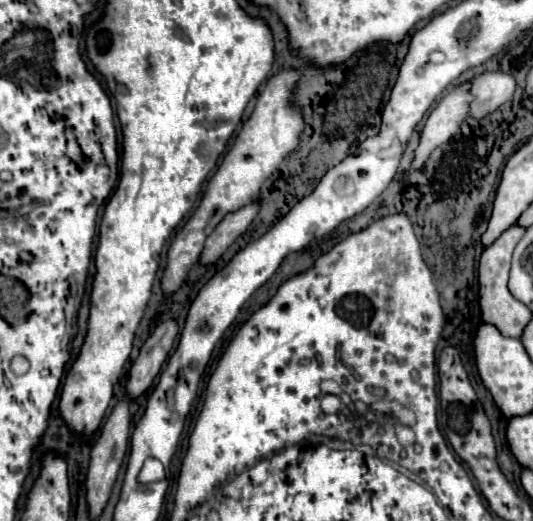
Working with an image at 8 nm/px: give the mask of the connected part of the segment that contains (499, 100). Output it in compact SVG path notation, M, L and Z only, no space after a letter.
M482 73L474 79L472 93L476 95L472 103L472 117L480 119L496 111L502 103L510 101L516 91L516 79L510 73Z

